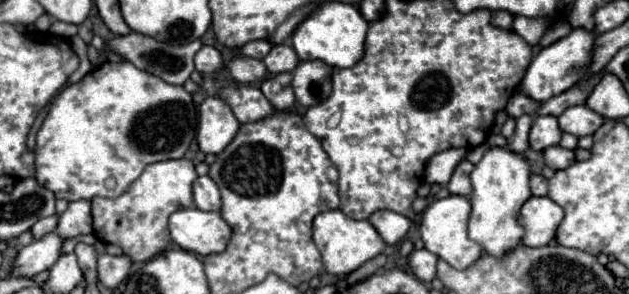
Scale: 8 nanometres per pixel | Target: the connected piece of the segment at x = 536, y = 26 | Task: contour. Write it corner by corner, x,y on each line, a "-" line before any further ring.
515,17
513,23
513,31
517,35
521,35
531,47
539,43
541,35
545,33
545,29
549,27
547,19
529,19
529,17

